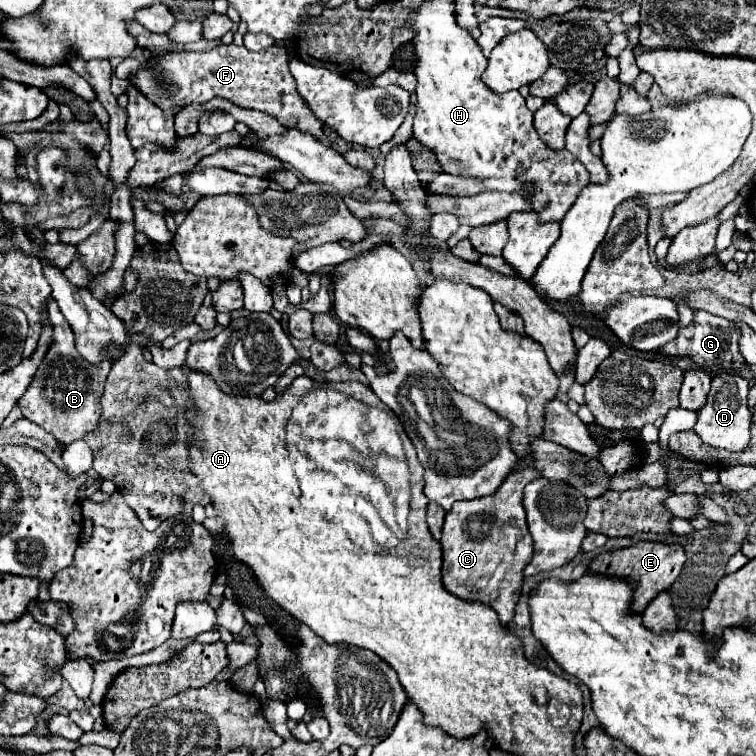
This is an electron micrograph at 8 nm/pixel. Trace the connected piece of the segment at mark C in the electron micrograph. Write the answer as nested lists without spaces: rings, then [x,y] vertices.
[[[533,468],[511,472],[505,484],[493,494],[477,500],[457,502],[445,516],[441,550],[443,550],[443,584],[457,598],[483,602],[491,606],[499,622],[509,626],[515,606],[521,598],[523,570],[533,558],[533,540],[521,506],[523,486],[541,474]]]

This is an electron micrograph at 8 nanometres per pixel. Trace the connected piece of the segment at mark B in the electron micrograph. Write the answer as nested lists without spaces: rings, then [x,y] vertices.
[[[53,296],[47,298],[47,312],[53,328],[53,342],[45,358],[41,360],[33,382],[29,384],[27,392],[21,396],[17,404],[23,412],[23,418],[39,424],[47,432],[51,432],[57,440],[71,444],[73,440],[83,438],[85,432],[97,426],[97,420],[101,416],[99,398],[105,388],[105,378],[111,370],[111,360],[103,358],[99,364],[85,362],[75,348],[73,328],[67,324]]]

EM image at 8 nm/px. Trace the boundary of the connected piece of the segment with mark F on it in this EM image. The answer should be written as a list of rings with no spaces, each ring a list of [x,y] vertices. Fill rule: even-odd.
[[[221,44],[211,52],[167,52],[159,56],[155,66],[147,66],[131,76],[131,82],[147,94],[157,106],[163,110],[175,112],[179,106],[187,104],[203,104],[215,96],[227,98],[241,108],[253,108],[261,112],[269,112],[281,124],[297,124],[297,128],[305,128],[313,132],[321,142],[329,144],[323,134],[323,124],[309,112],[305,102],[297,92],[297,82],[289,72],[289,52],[285,46],[271,46],[261,52],[251,52],[245,46]]]

